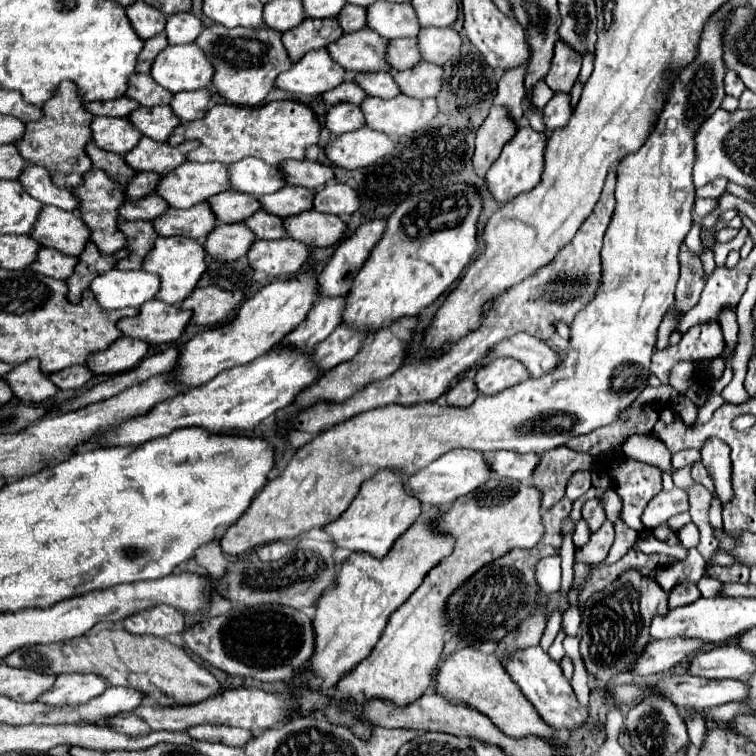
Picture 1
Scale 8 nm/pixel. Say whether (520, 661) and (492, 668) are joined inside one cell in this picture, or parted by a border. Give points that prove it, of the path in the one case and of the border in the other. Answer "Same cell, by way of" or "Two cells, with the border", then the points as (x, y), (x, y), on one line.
Two cells, with the border (502, 660), (506, 672), (520, 687), (526, 698), (536, 707), (538, 714), (544, 719), (544, 722), (552, 725), (552, 728), (555, 728), (558, 732)

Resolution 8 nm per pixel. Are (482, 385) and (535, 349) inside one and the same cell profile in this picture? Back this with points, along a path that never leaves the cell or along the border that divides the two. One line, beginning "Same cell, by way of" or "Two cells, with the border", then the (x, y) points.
Two cells, with the border (473, 373), (487, 366), (493, 359), (510, 357), (521, 362), (521, 365), (528, 369), (531, 377)

